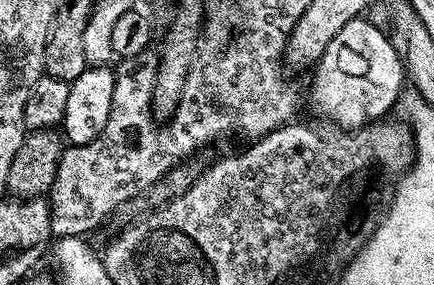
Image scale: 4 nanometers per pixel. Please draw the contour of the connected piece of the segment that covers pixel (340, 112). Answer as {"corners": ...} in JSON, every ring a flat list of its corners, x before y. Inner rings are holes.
{"corners":[[365,17,347,21,335,33,331,45,327,45,323,57,312,68,312,75,309,103,319,118,326,119,321,121,337,129,356,129,384,120,388,116,385,114,396,108,407,83,405,65,393,48,392,38]]}

